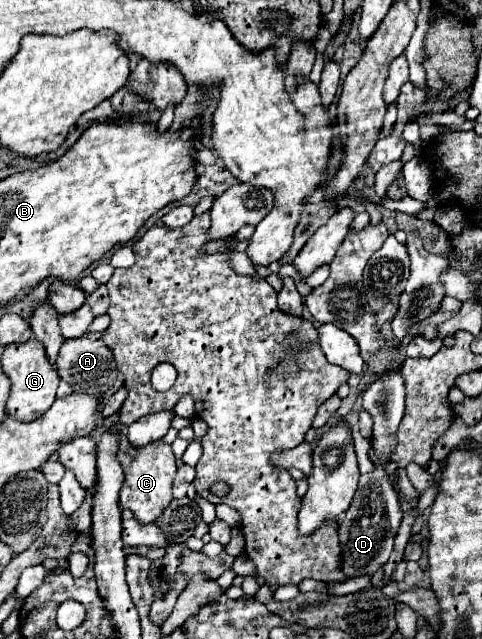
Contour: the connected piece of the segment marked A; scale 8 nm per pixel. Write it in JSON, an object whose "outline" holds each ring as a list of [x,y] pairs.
{"outline":[[[87,337],[65,341],[55,367],[59,377],[67,381],[75,393],[85,393],[91,383],[111,385],[117,373],[111,349],[101,339],[91,341]]]}

